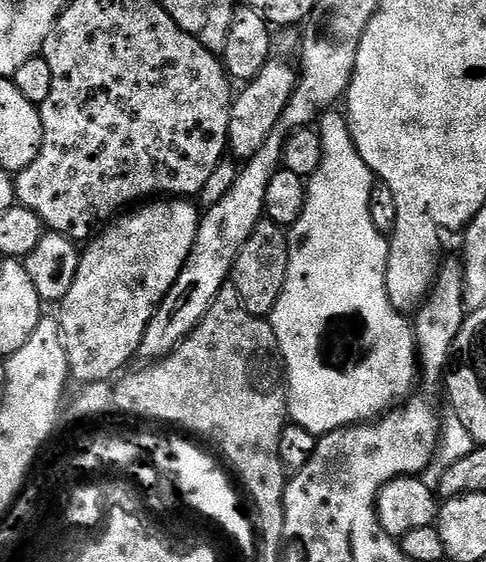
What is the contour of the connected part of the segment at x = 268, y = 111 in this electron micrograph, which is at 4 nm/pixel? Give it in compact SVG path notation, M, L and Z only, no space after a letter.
M269 58L266 66L258 70L253 80L247 81L244 88L235 93L230 110L230 126L228 127L228 152L237 161L246 162L262 148L262 142L276 129L282 118L282 110L286 102L290 102L292 89L295 88L298 72L295 67L283 64L277 58Z

